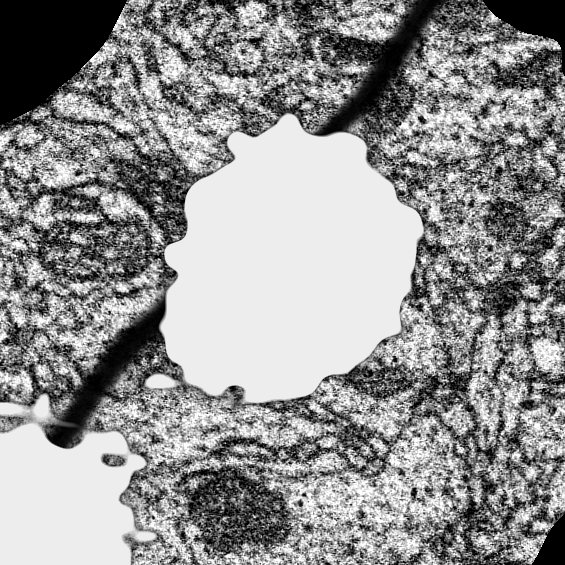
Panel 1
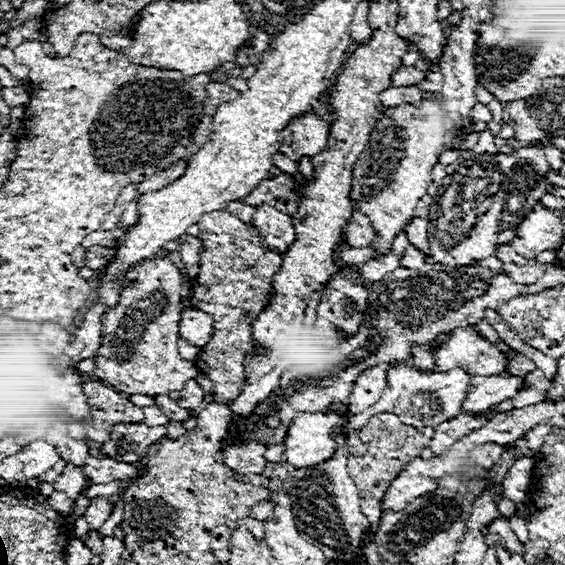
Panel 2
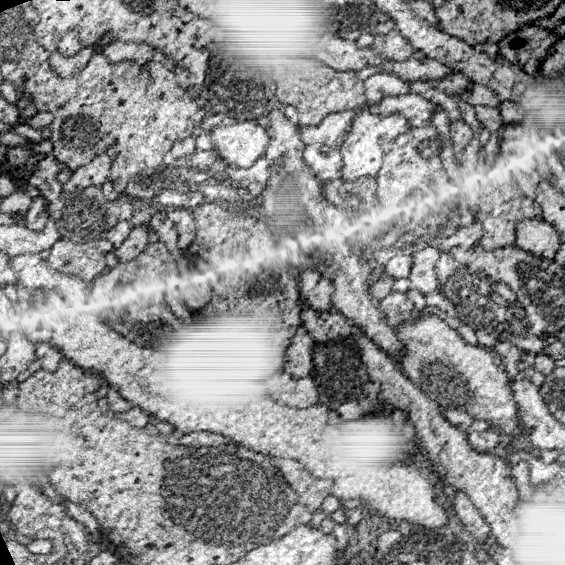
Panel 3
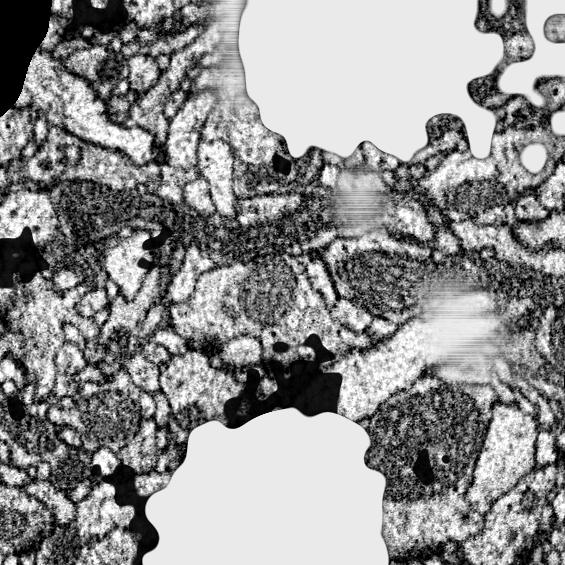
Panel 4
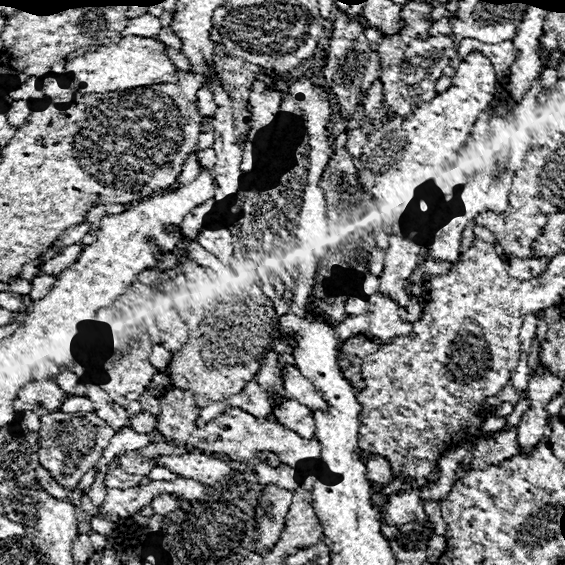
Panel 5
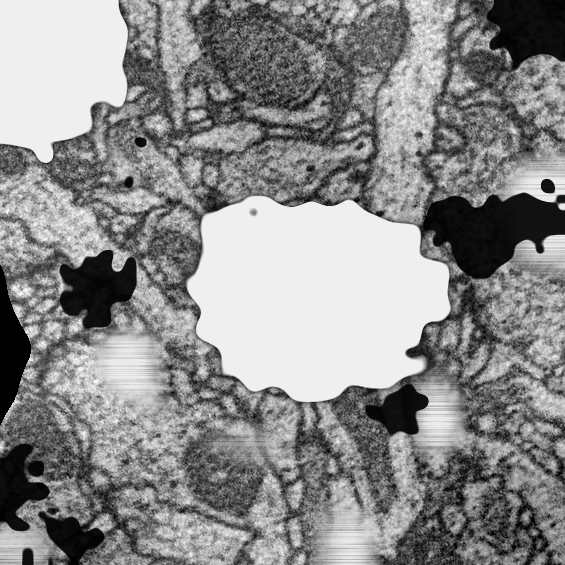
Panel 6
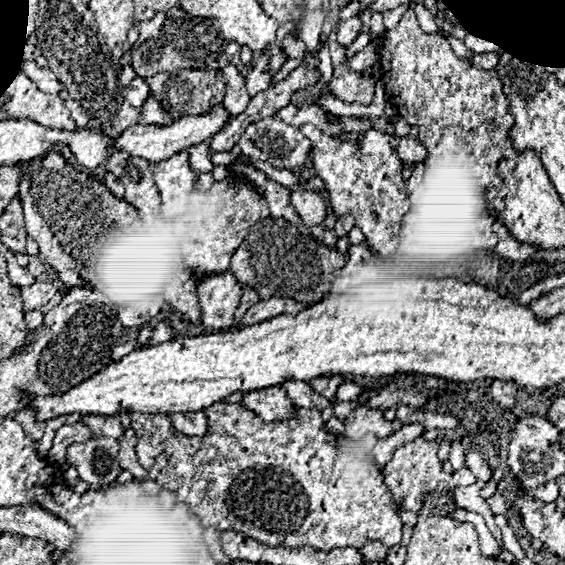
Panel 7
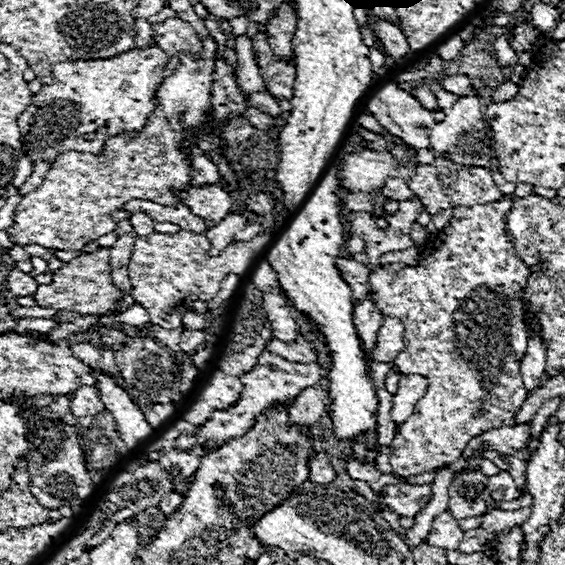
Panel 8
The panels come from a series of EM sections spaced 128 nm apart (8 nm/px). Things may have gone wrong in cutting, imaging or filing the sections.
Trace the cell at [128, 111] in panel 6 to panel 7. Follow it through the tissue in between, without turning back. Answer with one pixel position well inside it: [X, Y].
[136, 93]

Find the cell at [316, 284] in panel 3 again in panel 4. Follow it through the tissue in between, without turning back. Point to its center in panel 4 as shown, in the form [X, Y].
[316, 269]

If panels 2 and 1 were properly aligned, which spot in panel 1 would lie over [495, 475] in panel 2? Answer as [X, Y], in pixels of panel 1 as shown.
[264, 31]

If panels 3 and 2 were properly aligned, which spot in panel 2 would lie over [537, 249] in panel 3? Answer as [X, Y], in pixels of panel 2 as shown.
[530, 222]

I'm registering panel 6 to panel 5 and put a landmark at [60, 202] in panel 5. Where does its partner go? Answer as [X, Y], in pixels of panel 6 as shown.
[145, 412]

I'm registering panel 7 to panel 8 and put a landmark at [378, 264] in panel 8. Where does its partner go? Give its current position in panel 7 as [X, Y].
[330, 395]

